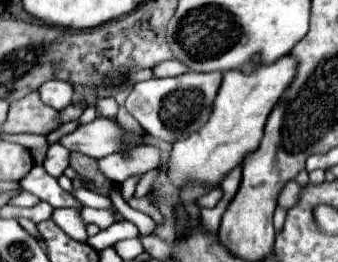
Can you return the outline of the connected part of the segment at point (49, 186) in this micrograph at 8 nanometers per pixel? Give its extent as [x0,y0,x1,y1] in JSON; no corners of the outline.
[20,165,82,209]

